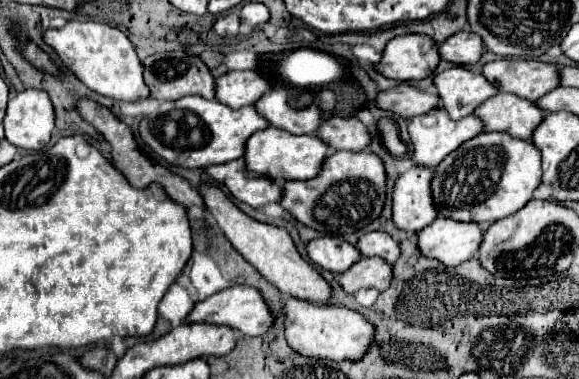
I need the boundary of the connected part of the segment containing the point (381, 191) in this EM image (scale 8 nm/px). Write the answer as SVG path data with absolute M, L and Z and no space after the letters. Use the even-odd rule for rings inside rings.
M337 151L325 159L323 169L315 179L283 183L281 205L311 229L343 235L345 221L351 229L361 229L381 215L385 201L387 173L383 161L371 151Z

